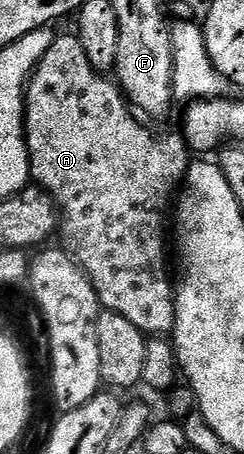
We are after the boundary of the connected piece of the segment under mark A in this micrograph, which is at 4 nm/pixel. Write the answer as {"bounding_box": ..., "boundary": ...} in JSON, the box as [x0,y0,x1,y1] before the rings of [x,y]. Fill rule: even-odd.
{"bounding_box":[26,34,192,337],"boundary":[[[59,34],[55,38],[52,49],[44,53],[38,63],[38,68],[30,76],[26,84],[26,147],[30,150],[30,177],[42,190],[47,191],[54,199],[54,205],[60,216],[61,246],[66,254],[71,255],[79,269],[88,277],[92,289],[96,289],[99,304],[112,313],[120,313],[120,317],[132,321],[136,329],[140,329],[150,337],[166,337],[173,332],[176,321],[176,305],[174,304],[175,284],[170,284],[170,271],[166,268],[166,231],[168,235],[168,220],[172,215],[172,204],[179,194],[186,177],[186,170],[192,162],[192,152],[186,145],[185,138],[178,135],[153,135],[146,127],[138,124],[139,116],[132,113],[132,108],[126,101],[121,87],[113,78],[103,72],[92,69],[88,56],[84,53],[84,45],[80,45],[77,34]]]}

